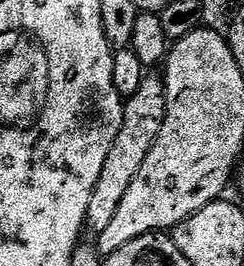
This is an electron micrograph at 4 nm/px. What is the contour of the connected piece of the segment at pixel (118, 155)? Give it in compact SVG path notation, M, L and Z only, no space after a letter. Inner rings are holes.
M145 75L141 79L141 86L124 102L124 118L122 127L118 131L118 139L114 139L110 147L110 155L106 155L106 167L102 167L102 175L98 175L98 183L90 195L86 225L89 230L93 229L93 234L99 235L102 231L106 231L106 227L110 227L110 219L114 219L114 211L118 211L130 183L134 183L162 127L165 115L164 78L160 75L156 77Z

